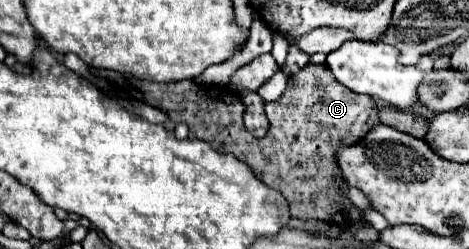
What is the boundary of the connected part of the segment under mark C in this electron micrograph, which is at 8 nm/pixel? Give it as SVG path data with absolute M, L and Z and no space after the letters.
M307 63L299 73L289 77L287 89L279 101L265 103L265 115L271 127L263 139L251 137L245 129L245 105L231 87L209 87L195 83L193 79L153 83L101 69L91 69L91 73L113 81L113 85L123 89L129 97L165 111L173 123L185 123L189 127L189 139L207 141L215 151L231 153L247 163L257 179L283 193L291 205L293 217L303 221L329 221L339 227L351 227L355 221L361 221L361 211L353 207L347 199L347 191L341 187L343 175L337 153L341 145L359 143L375 125L379 125L377 103L369 95L357 95L337 83L327 65Z

